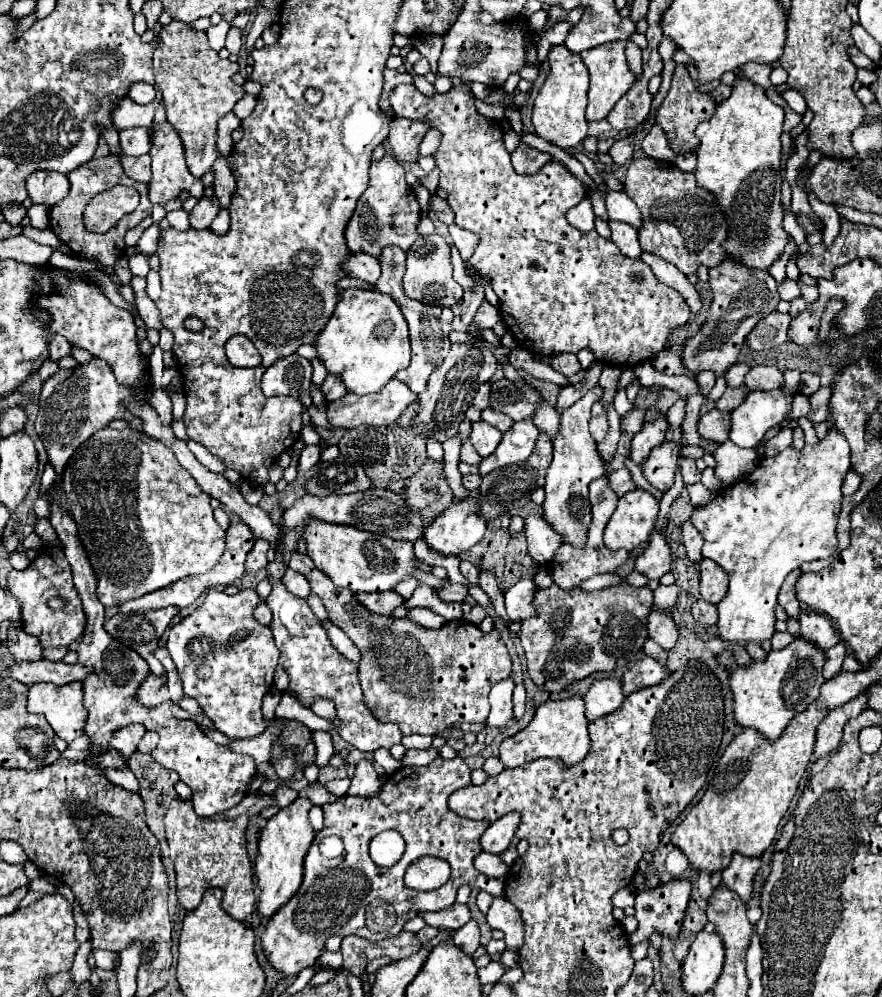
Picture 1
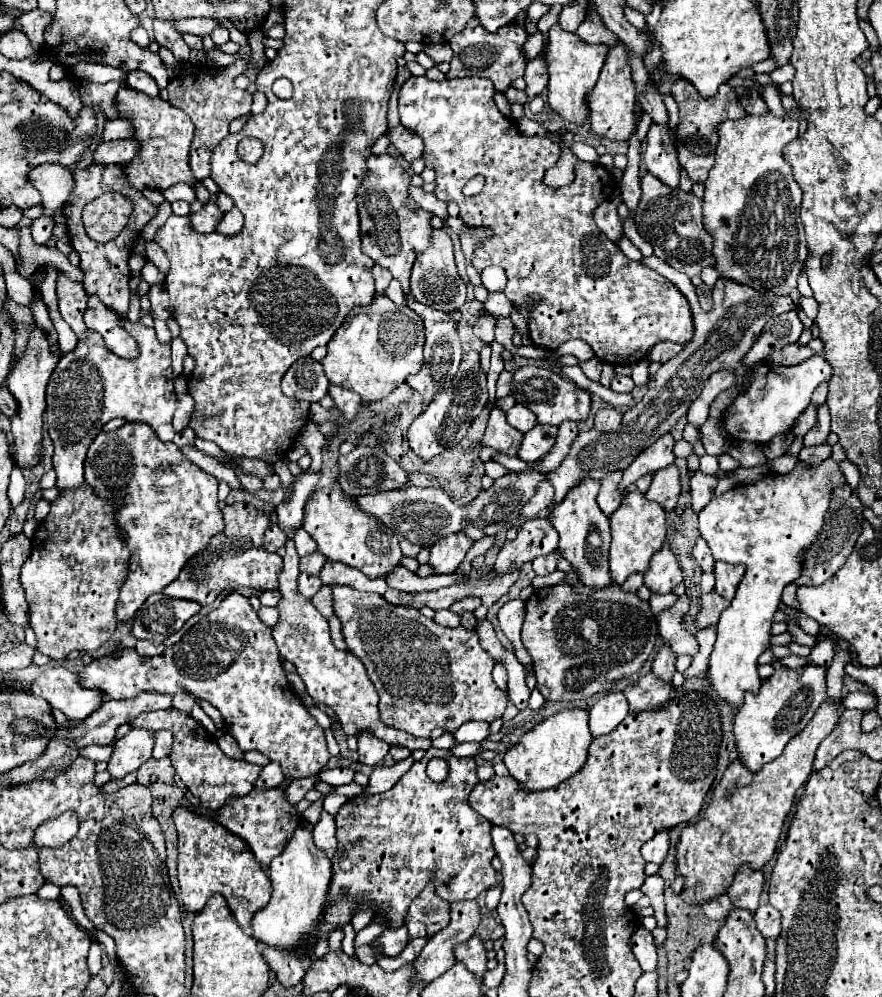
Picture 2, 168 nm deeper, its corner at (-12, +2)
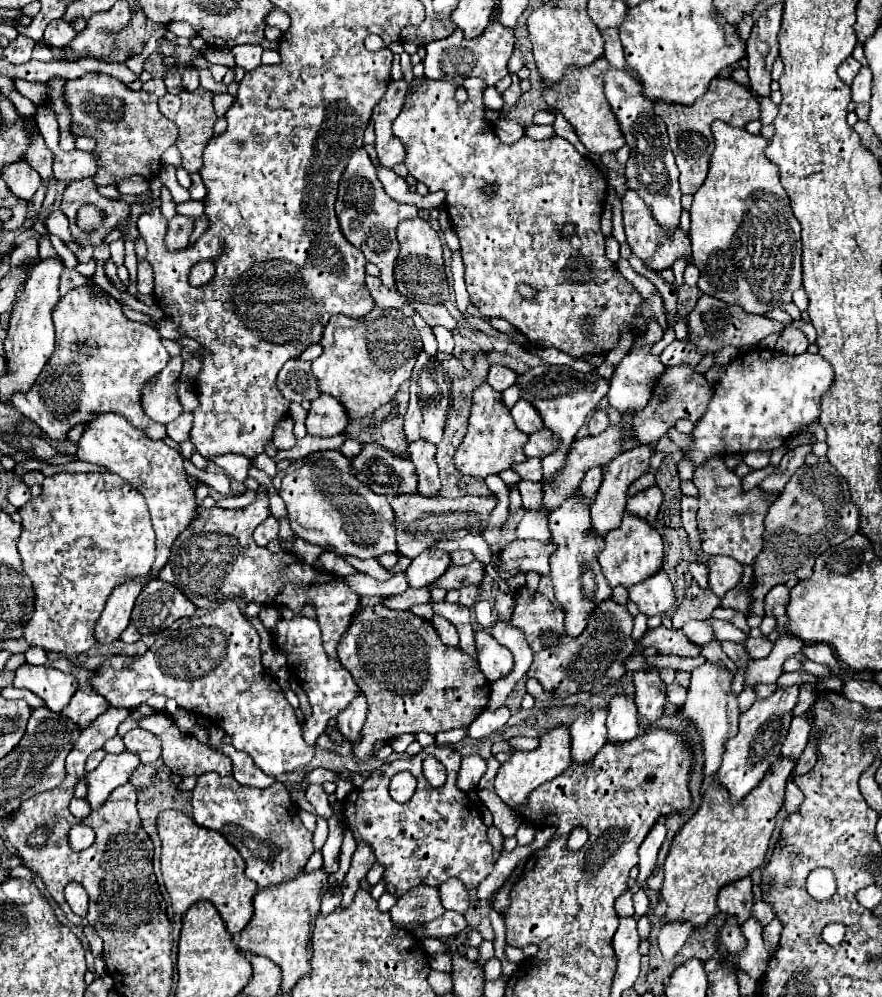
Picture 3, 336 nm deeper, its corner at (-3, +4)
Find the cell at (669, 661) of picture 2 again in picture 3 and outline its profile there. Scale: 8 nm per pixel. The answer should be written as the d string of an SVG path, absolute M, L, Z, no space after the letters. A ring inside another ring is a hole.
M658 670L634 674L634 688L636 688L636 708L638 708L638 724L642 728L650 728L664 712L666 700L666 686L660 680Z

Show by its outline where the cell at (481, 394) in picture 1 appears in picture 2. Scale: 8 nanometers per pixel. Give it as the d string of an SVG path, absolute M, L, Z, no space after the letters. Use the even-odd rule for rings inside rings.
M503 370L497 380L497 398L505 398L511 394L511 372Z

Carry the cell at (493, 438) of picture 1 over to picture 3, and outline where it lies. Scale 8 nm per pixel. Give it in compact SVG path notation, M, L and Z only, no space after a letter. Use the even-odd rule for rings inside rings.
M488 382L480 384L472 396L472 410L468 418L468 428L462 444L456 448L454 466L458 472L466 476L474 476L484 480L490 474L500 474L502 470L512 468L526 460L524 444L528 442L528 434L520 432L510 416L510 410L502 402L502 394L496 392Z

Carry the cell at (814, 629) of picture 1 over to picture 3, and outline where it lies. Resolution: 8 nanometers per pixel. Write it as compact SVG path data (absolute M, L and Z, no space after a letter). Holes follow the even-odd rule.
M802 684L800 686L800 694L798 694L798 706L792 710L794 716L804 714L816 700L816 688L812 684Z

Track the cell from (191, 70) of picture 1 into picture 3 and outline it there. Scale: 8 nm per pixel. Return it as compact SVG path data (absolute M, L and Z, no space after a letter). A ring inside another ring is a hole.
M198 88L196 92L180 92L180 94L166 94L160 98L160 112L172 120L178 126L178 138L176 138L176 146L182 154L182 166L194 174L200 172L202 168L202 152L208 144L208 140L212 140L214 136L214 122L216 122L216 112L212 106L212 92Z

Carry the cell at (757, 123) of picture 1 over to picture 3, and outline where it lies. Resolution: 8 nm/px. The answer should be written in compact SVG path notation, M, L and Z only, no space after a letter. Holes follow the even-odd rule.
M714 122L712 132L716 148L710 158L710 172L702 188L694 194L690 208L692 262L700 270L698 288L702 294L716 296L726 304L740 304L748 314L766 314L790 302L792 294L802 286L800 222L792 214L788 194L778 178L778 168L764 154L768 142L762 136L752 136L724 122Z

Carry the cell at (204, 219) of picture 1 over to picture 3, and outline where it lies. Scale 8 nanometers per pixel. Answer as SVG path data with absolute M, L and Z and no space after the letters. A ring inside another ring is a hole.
M174 216L168 222L168 232L164 236L164 244L168 250L184 250L188 246L188 238L194 230L194 220L186 216Z

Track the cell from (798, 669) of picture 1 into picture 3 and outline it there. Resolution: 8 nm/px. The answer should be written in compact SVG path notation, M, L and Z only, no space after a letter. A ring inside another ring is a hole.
M798 686L790 688L778 688L770 698L756 700L754 706L740 716L740 730L734 738L726 742L724 762L718 770L720 784L728 790L730 802L738 804L752 788L760 784L764 774L770 770L772 762L780 754L780 746L786 740L792 714L790 710L796 706L798 700Z

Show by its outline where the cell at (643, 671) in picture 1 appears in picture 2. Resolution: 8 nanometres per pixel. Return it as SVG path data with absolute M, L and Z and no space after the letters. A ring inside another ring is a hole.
M647 672L625 688L625 698L631 712L641 712L665 706L671 700L673 690L673 682L661 682L653 672Z

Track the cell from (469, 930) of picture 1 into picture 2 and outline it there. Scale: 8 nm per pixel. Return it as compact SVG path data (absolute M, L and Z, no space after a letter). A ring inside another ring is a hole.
M477 934L473 938L469 938L467 942L455 946L455 958L459 962L463 962L473 974L483 978L483 974L487 970L487 966L485 966L487 956L485 956L485 942Z

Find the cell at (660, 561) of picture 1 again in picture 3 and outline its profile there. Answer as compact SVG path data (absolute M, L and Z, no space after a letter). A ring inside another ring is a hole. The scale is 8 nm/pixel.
M664 570L654 574L650 580L644 580L628 588L628 594L630 594L630 600L638 606L638 610L646 616L666 614L676 602L672 584Z

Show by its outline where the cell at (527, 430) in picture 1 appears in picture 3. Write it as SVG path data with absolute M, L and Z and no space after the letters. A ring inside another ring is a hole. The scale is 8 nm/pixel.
M544 428L544 430L530 436L530 440L524 446L524 452L526 452L526 456L544 458L544 456L556 452L558 444L560 444L560 436L556 436L552 430Z

